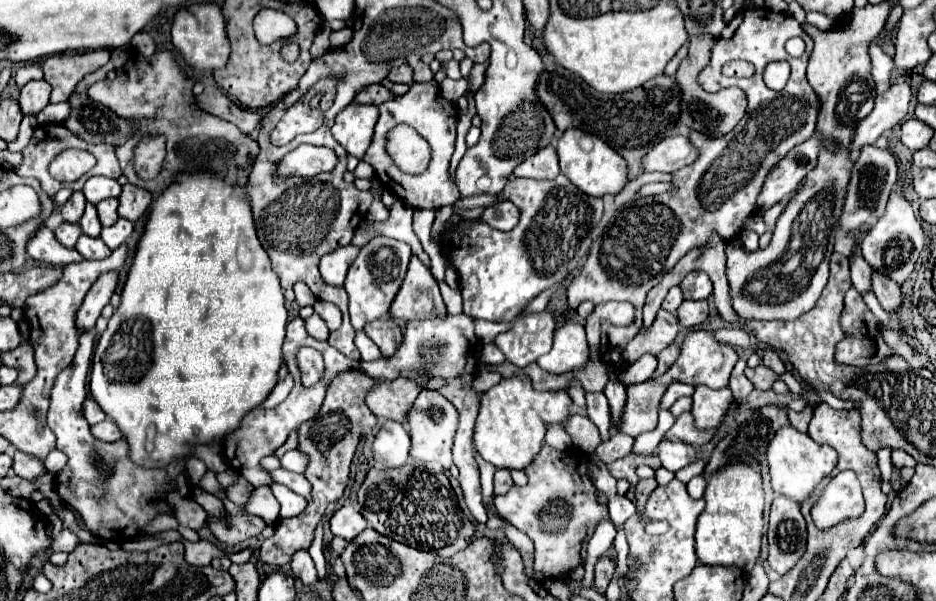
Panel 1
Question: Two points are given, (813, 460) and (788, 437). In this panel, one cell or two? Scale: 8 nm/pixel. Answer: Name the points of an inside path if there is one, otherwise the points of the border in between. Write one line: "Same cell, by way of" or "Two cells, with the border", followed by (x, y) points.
Same cell, by way of (800, 448)

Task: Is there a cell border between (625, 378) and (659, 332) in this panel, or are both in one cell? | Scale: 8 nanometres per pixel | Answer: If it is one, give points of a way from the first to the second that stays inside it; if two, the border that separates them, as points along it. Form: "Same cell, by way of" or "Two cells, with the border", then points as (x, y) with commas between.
Two cells, with the border (626, 365), (634, 364), (637, 360), (639, 360), (639, 358), (641, 358), (641, 356), (644, 356), (645, 354), (650, 354), (657, 357)

